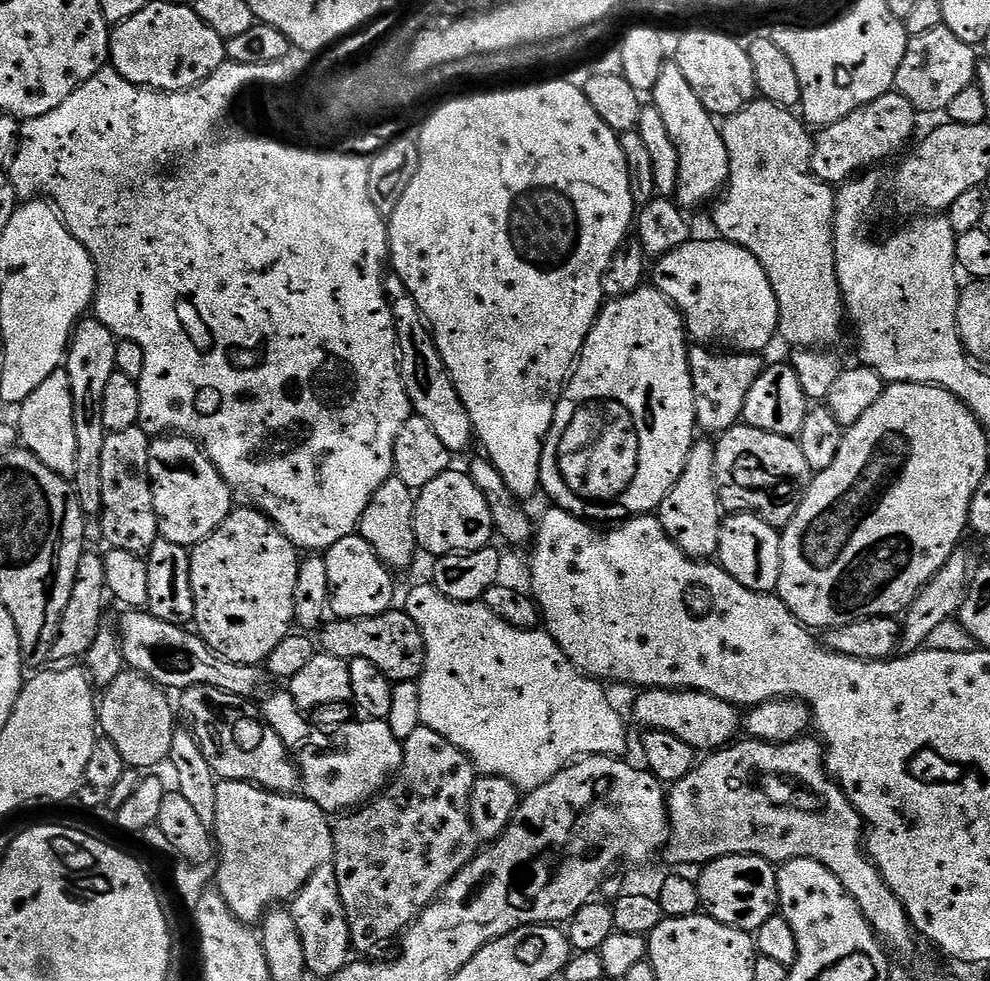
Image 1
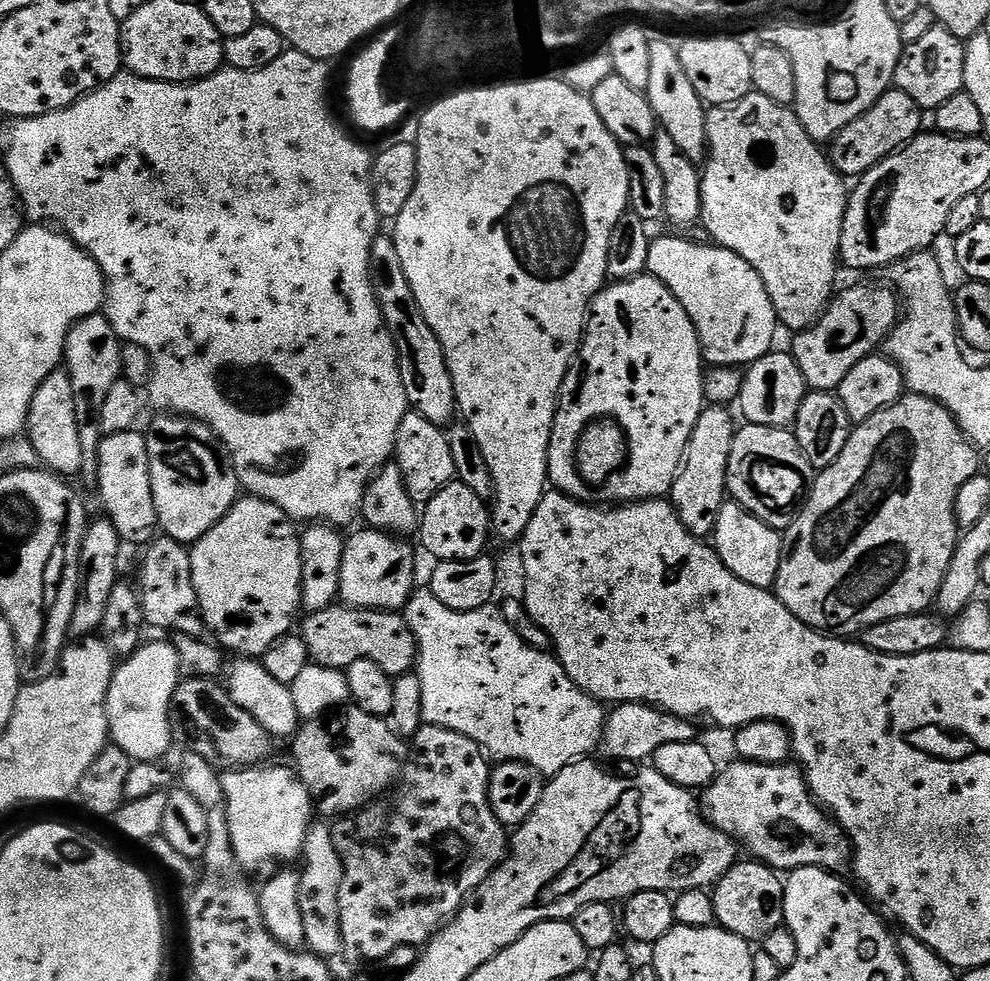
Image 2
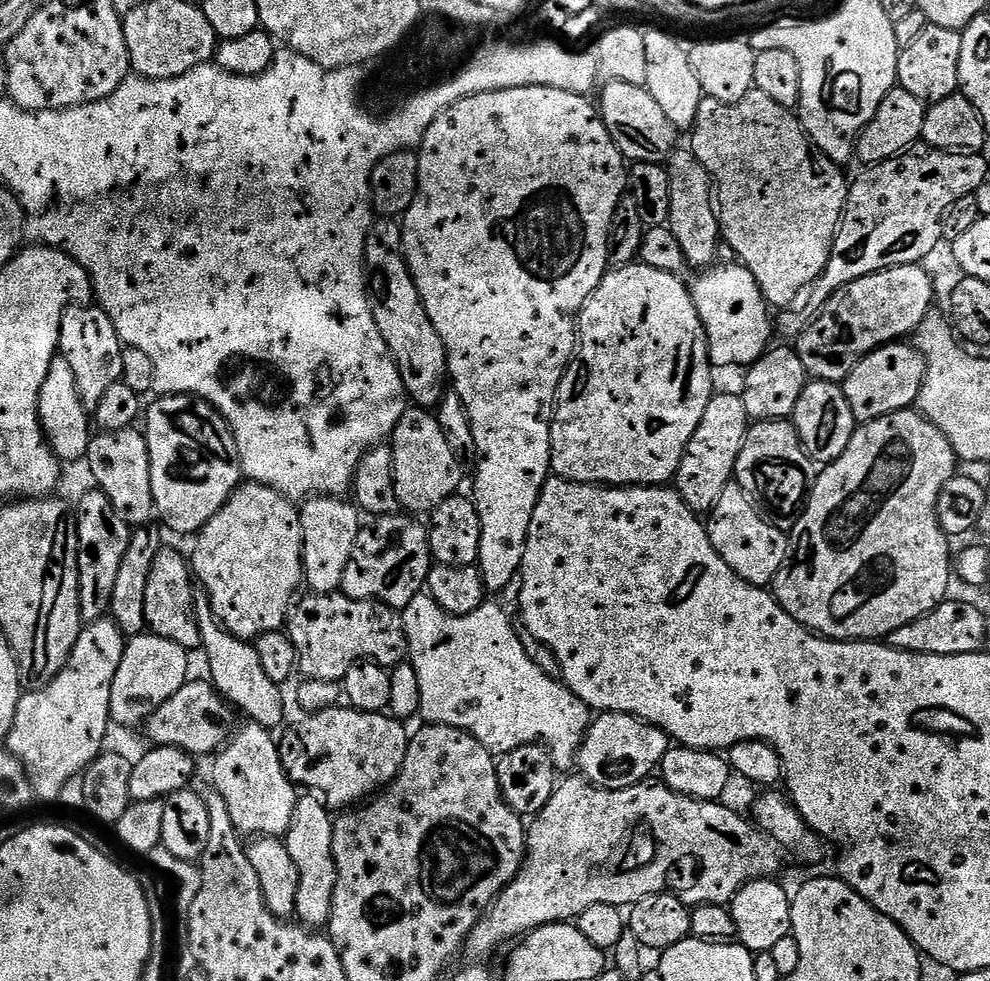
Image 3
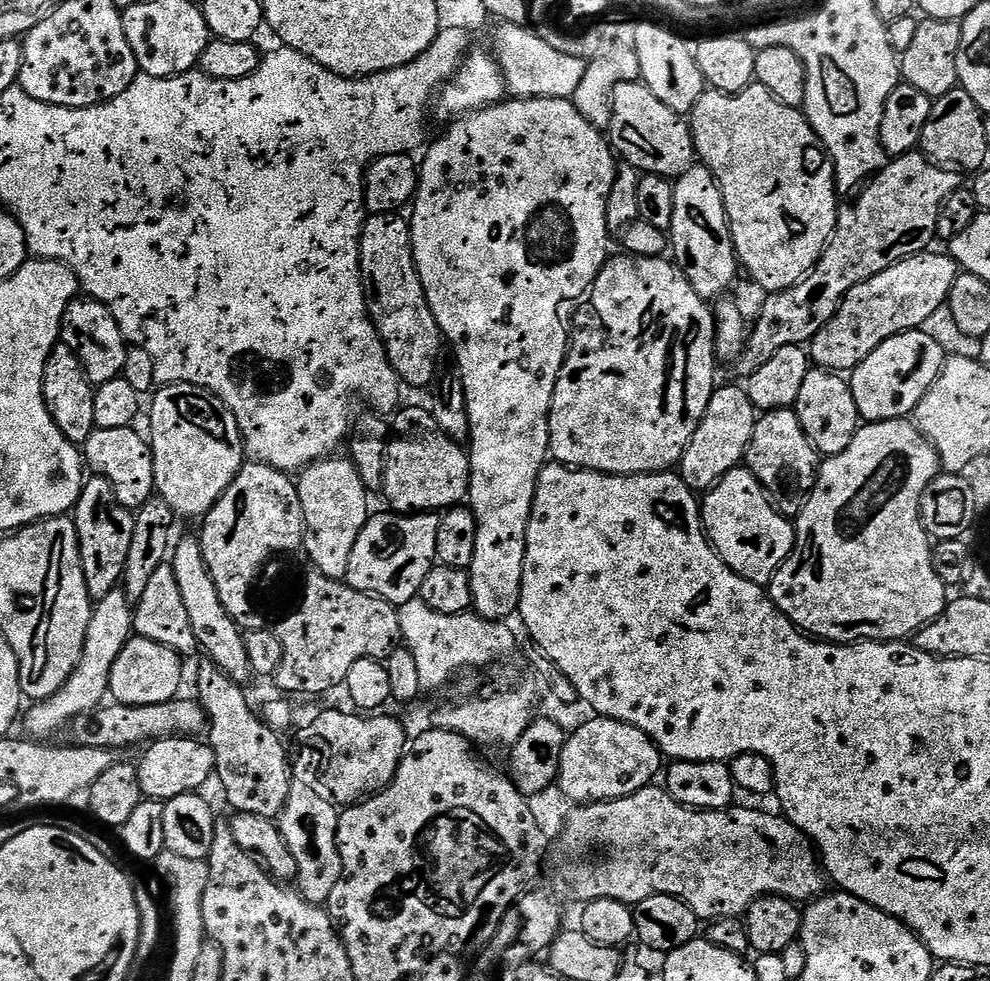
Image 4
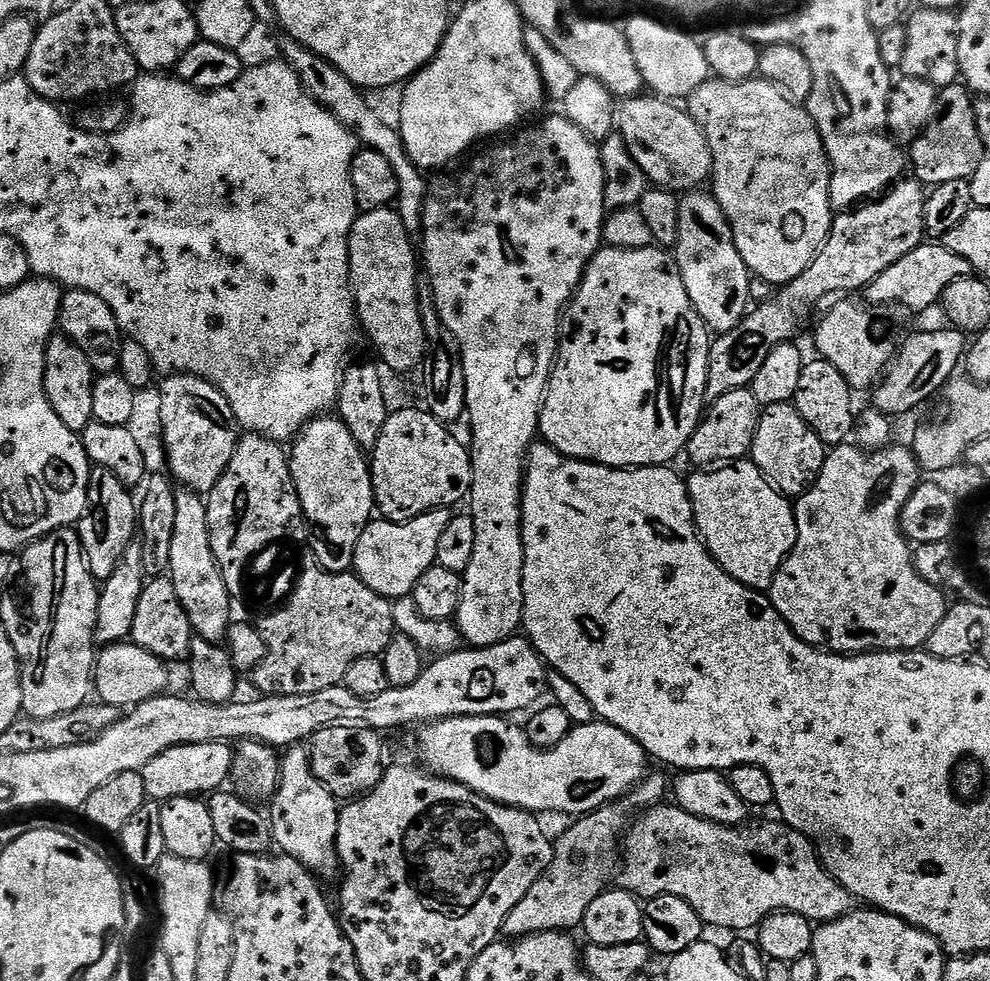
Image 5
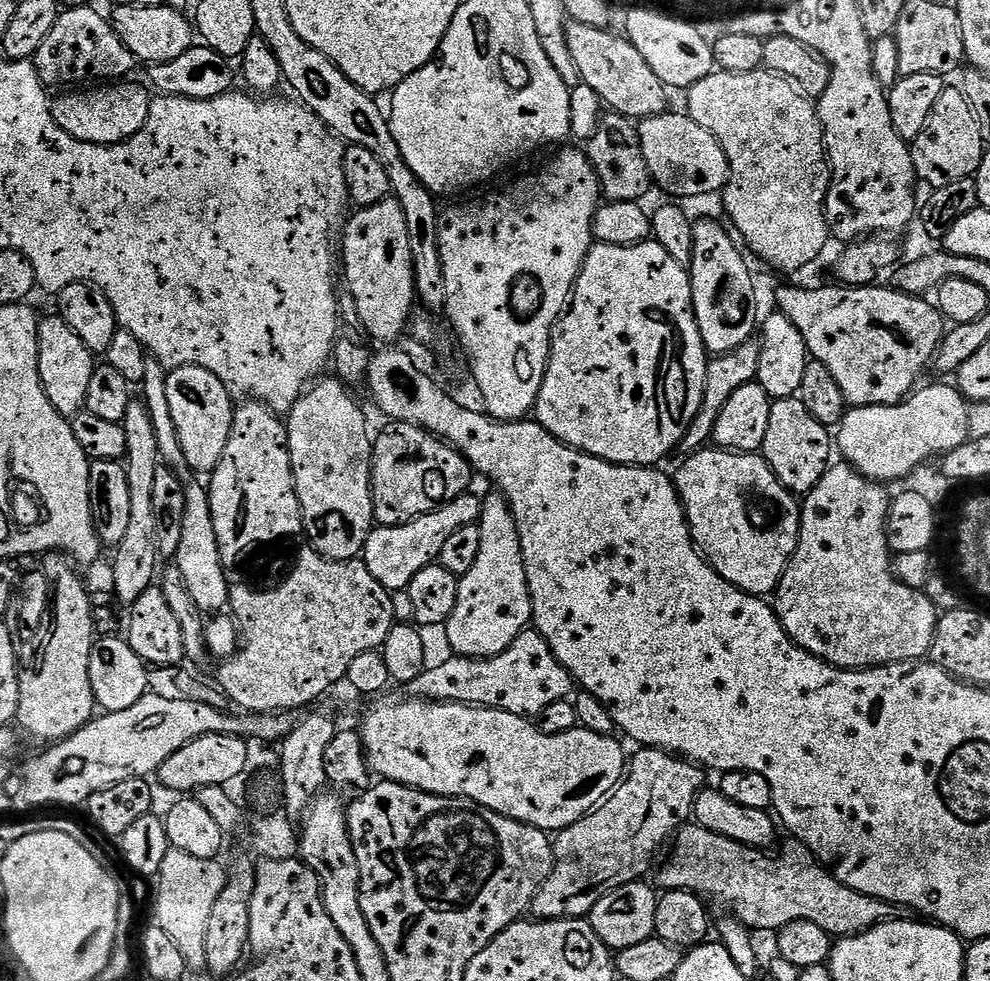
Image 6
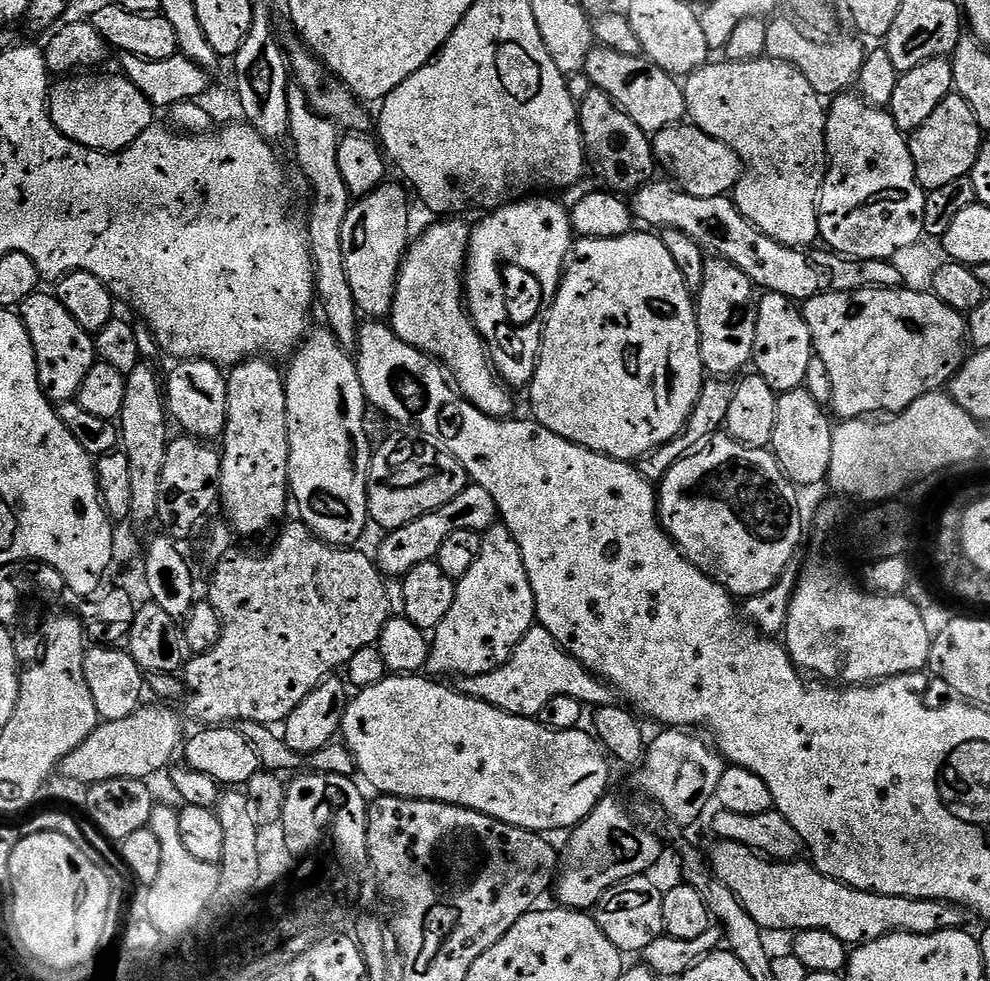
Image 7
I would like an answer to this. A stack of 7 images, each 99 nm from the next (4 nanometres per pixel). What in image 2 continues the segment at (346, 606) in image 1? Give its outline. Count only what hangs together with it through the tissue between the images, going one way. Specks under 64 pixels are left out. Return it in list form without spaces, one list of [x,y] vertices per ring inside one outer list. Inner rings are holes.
[[[361,527],[361,532],[344,541],[340,570],[339,599],[350,608],[374,608],[381,612],[403,609],[414,591],[416,552],[403,539],[374,528]]]

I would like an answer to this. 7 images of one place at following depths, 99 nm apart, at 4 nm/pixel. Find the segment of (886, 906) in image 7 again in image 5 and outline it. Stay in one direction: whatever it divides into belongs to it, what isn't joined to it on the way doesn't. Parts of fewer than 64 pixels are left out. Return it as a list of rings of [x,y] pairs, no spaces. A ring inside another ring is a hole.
[[[661,802],[647,809],[641,816],[644,817],[640,821],[637,819],[623,837],[622,863],[618,868],[619,887],[623,888],[625,892],[632,892],[640,897],[641,901],[647,902],[659,896],[682,898],[686,902],[690,902],[690,906],[694,906],[694,910],[700,915],[700,919],[704,921],[705,925],[712,927],[713,924],[716,928],[733,928],[736,934],[747,933],[747,928],[759,929],[761,922],[775,912],[797,912],[813,922],[828,924],[831,920],[842,918],[847,912],[853,911],[854,897],[825,870],[811,840],[806,839],[801,832],[795,832],[783,822],[764,824],[761,828],[748,828],[749,826],[728,828],[725,824],[715,824],[714,822],[706,822],[702,818],[694,818],[694,814],[686,814],[686,810],[677,808],[672,802]]]

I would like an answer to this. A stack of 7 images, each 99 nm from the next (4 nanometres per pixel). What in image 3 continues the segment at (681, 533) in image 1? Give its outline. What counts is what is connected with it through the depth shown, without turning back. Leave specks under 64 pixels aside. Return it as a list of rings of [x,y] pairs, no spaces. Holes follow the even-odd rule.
[[[717,391],[698,422],[698,430],[690,438],[682,454],[682,462],[676,471],[674,487],[686,506],[697,514],[711,513],[712,507],[722,498],[722,490],[733,483],[738,454],[742,454],[748,441],[750,417],[744,405],[743,395]]]

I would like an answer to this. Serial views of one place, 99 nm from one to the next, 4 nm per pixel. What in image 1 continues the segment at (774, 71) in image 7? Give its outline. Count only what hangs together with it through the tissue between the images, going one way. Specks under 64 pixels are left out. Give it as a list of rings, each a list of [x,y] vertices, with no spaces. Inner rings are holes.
[[[759,98],[752,101],[738,114],[727,117],[723,121],[722,131],[726,150],[728,151],[728,183],[722,195],[715,201],[716,209],[712,212],[712,220],[716,223],[716,228],[721,237],[729,240],[731,244],[742,246],[762,262],[766,274],[770,278],[770,286],[774,286],[774,298],[778,298],[778,314],[780,315],[780,327],[778,329],[779,339],[785,340],[788,344],[793,344],[793,349],[814,348],[817,350],[827,349],[840,336],[840,327],[846,324],[846,309],[844,306],[844,296],[840,293],[838,278],[836,277],[836,246],[832,239],[832,223],[836,220],[836,192],[833,185],[822,182],[812,173],[810,158],[812,157],[813,133],[806,127],[805,121],[801,119],[795,111],[787,108],[780,108],[774,102],[761,100]]]

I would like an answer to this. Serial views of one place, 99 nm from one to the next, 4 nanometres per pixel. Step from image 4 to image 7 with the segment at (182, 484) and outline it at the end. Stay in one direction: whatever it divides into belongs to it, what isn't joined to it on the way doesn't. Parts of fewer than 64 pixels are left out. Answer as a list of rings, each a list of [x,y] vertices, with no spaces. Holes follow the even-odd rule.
[[[184,360],[169,376],[166,376],[166,403],[171,419],[181,424],[183,431],[197,438],[219,437],[224,431],[224,423],[228,421],[228,381],[221,365],[213,364],[210,360]]]

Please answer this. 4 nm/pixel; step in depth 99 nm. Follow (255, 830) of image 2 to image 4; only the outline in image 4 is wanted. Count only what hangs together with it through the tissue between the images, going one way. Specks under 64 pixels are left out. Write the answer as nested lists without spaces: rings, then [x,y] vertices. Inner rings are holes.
[[[204,662],[196,672],[196,692],[204,708],[207,723],[212,728],[212,753],[216,755],[215,779],[220,779],[224,796],[236,812],[249,812],[269,818],[279,817],[294,777],[290,771],[290,756],[284,753],[281,737],[269,728],[259,715],[252,713],[244,688],[229,678],[216,664]]]

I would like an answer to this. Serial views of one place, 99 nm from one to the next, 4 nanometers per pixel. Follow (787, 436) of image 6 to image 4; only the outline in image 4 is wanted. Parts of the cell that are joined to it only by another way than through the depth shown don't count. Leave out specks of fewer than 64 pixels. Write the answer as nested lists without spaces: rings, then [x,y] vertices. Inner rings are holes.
[[[779,408],[777,412],[763,413],[754,426],[754,438],[748,447],[746,467],[768,494],[772,505],[782,515],[795,518],[804,509],[812,487],[816,485],[816,474],[820,470],[822,457],[806,438],[802,422],[798,422],[792,408]]]

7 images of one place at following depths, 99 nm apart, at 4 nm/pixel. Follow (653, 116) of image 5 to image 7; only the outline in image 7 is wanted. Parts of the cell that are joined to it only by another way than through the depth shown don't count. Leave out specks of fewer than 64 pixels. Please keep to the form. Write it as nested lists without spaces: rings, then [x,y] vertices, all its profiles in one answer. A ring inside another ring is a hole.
[[[681,122],[655,133],[651,142],[659,167],[665,168],[678,187],[694,198],[728,196],[740,180],[742,165],[739,154],[728,144],[718,142],[718,138],[710,138],[710,134],[691,122]]]

